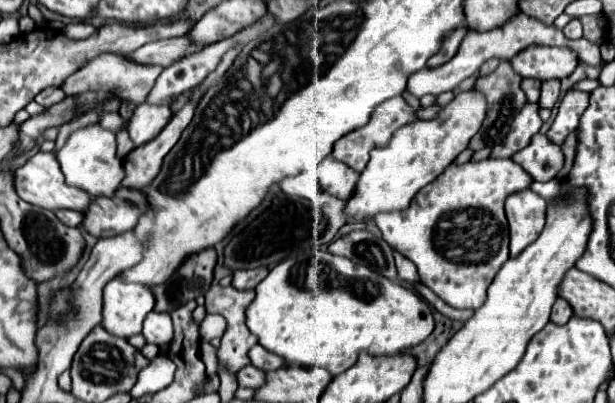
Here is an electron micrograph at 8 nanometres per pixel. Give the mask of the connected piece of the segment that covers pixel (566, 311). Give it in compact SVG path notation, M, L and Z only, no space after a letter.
M556 299L554 311L552 311L552 315L550 315L550 321L552 321L554 325L564 325L564 323L568 323L570 317L572 317L572 307L568 305L568 301Z

